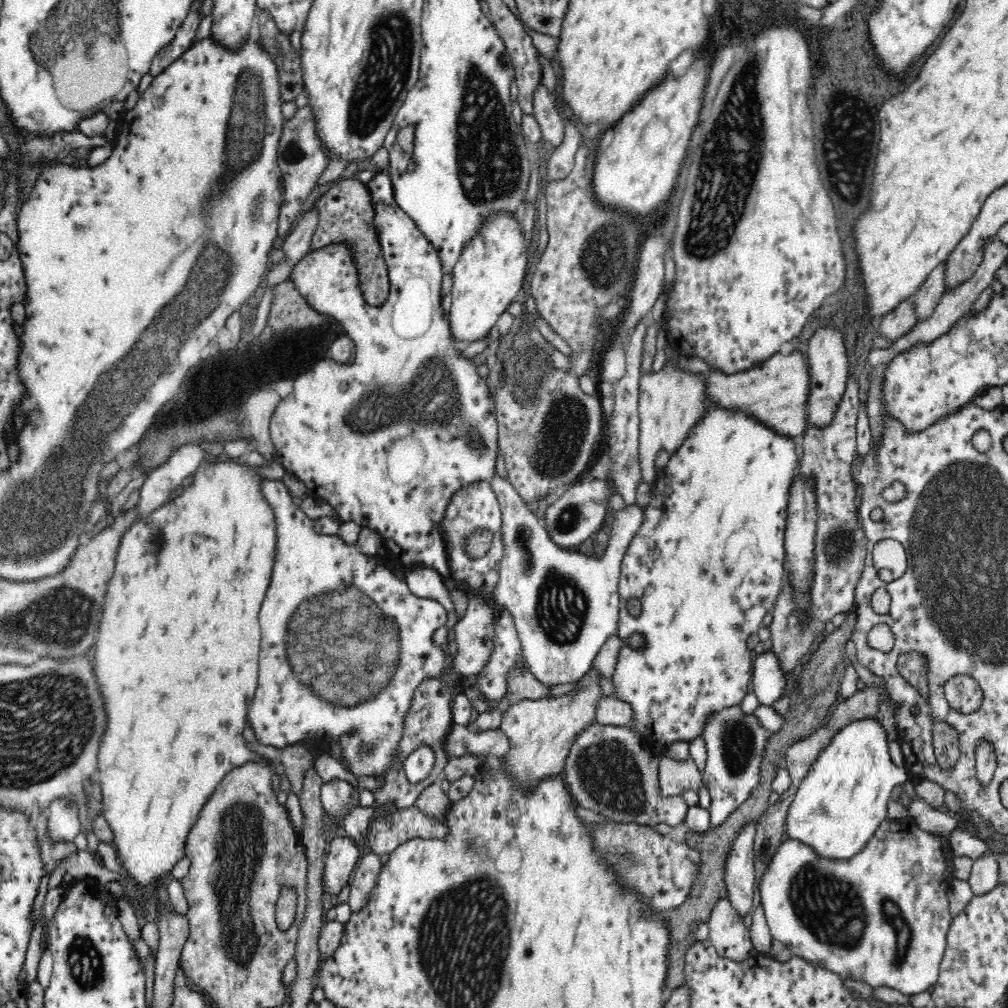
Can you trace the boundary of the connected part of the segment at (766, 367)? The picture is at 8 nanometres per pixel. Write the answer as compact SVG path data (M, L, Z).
M791 352L787 356L776 353L746 371L724 375L720 371L705 373L707 378L708 404L735 405L735 408L754 412L759 420L766 421L776 432L787 433L788 437L804 434L809 426L811 368L807 356Z

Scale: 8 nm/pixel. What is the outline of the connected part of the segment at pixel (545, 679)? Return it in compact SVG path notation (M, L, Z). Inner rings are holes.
M496 474L491 480L491 487L500 503L502 513L502 560L496 586L492 590L493 604L510 611L520 639L524 661L540 683L547 687L556 687L578 681L592 668L600 649L619 631L619 582L623 558L646 519L646 507L634 504L619 510L611 532L612 542L604 554L597 558L580 552L566 551L556 544L548 534L546 525L536 516L533 506L523 500L508 478Z

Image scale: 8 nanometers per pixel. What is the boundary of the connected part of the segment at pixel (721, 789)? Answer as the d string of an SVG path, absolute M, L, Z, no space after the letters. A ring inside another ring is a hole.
M740 705L717 710L705 717L705 724L701 726L700 736L706 744L707 760L703 770L703 785L711 796L709 806L711 826L722 824L750 795L760 782L760 767L766 754L767 744L770 742L771 732L763 725L760 718L753 714L744 714Z

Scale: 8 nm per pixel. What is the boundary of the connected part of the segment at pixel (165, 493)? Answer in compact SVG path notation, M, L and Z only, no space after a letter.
M194 443L183 444L177 450L174 450L169 458L156 469L149 473L148 484L139 486L139 516L148 516L153 510L162 506L169 500L171 492L174 492L186 478L190 478L196 468L200 466L201 457L206 454L207 450L195 446Z

